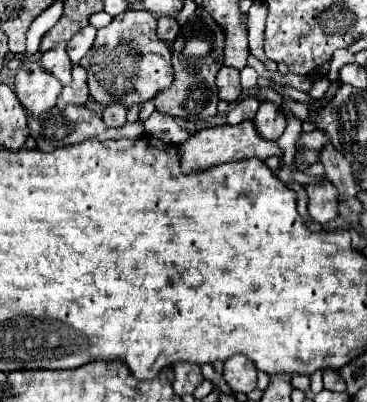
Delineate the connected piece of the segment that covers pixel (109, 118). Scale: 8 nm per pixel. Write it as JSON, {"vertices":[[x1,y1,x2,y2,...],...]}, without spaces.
{"vertices":[[110,104,102,112,102,120,110,128,120,128,126,124,126,108,122,104]]}

